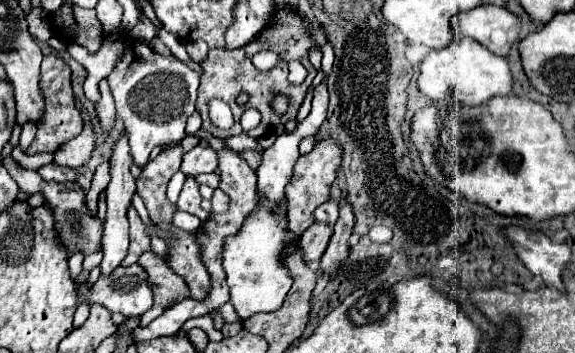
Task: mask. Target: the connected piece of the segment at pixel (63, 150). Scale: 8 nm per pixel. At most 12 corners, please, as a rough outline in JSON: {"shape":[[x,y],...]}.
{"shape":[[74,104],[84,130],[54,152],[60,166],[80,168],[94,152],[94,126],[84,104]]}

